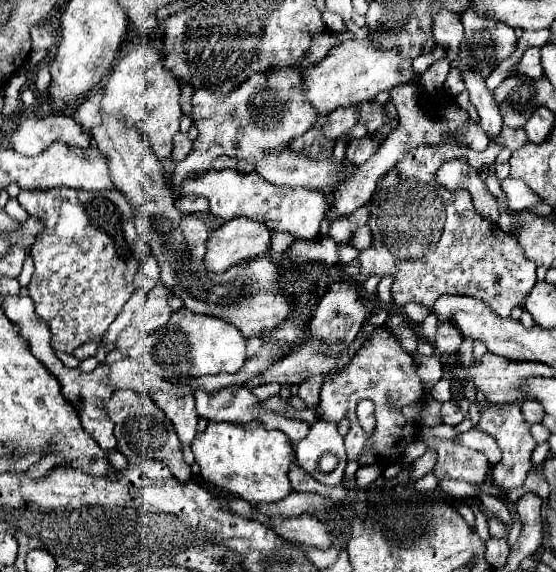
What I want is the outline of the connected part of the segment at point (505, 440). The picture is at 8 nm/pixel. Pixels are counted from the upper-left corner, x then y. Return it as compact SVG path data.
M507 403L507 405L489 405L481 412L480 420L477 428L491 435L497 443L499 449L503 453L503 459L495 465L495 473L493 473L493 485L499 489L515 489L521 487L527 471L531 469L529 465L529 455L533 451L533 447L537 445L529 433L529 423L523 421L521 415L521 407L517 403Z

